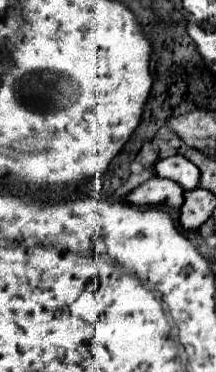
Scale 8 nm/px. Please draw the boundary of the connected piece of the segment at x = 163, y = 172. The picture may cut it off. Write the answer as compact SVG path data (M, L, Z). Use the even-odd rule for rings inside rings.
M172 155L172 157L166 157L166 159L160 159L156 165L154 165L154 175L156 177L166 177L166 179L172 179L176 181L182 189L194 189L198 185L198 177L200 177L200 171L198 167L188 161L186 157L182 155Z

